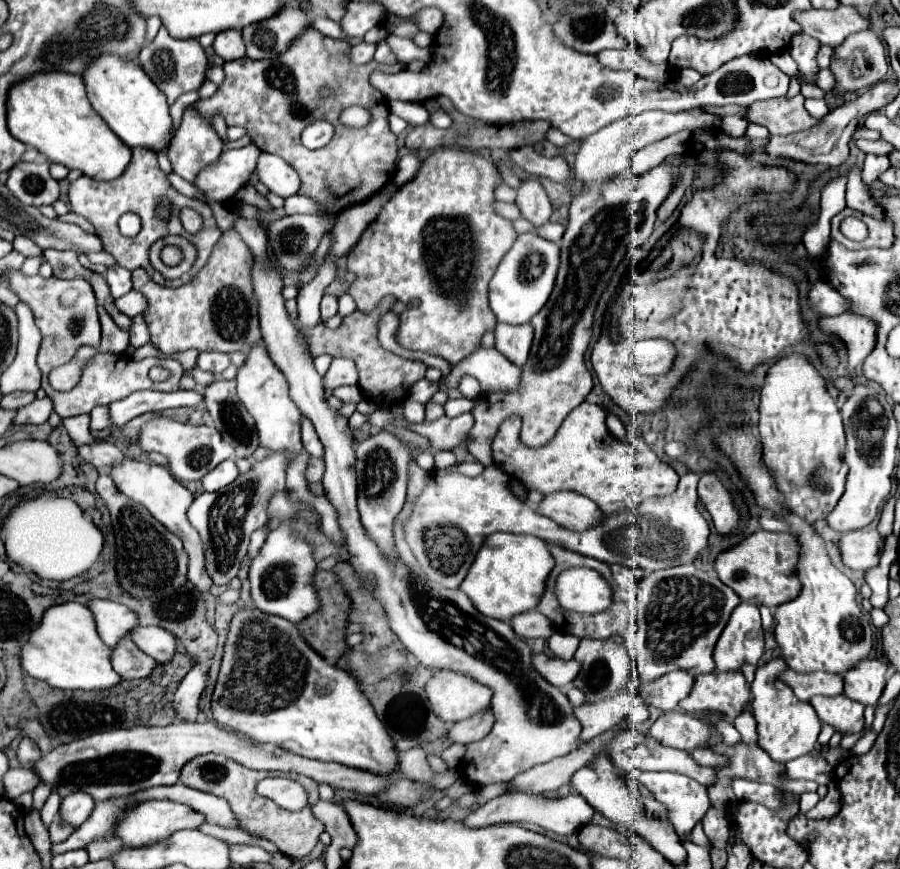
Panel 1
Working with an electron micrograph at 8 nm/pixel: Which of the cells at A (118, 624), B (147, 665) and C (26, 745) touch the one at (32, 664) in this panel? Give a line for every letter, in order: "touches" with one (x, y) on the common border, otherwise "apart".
A: touches (96, 627)
B: touches (114, 667)
C: apart

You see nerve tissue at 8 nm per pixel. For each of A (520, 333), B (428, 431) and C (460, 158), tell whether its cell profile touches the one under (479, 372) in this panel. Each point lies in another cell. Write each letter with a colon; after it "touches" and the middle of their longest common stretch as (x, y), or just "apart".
A: touches (507, 358)
B: apart
C: touches (467, 356)

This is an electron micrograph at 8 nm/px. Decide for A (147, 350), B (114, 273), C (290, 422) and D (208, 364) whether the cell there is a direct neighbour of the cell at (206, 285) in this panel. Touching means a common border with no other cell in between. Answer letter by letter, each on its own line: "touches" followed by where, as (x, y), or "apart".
A: touches (157, 348)
B: touches (131, 281)
C: touches (254, 344)
D: touches (213, 350)

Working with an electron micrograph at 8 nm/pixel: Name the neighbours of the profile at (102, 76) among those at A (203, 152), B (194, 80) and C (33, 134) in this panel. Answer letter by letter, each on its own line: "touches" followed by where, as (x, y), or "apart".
A: touches (170, 142)
B: touches (153, 82)
C: touches (102, 117)

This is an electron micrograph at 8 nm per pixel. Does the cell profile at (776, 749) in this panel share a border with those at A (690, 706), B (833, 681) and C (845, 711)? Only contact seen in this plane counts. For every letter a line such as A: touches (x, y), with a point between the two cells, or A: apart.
A: touches (751, 695)
B: touches (790, 687)
C: touches (816, 713)

